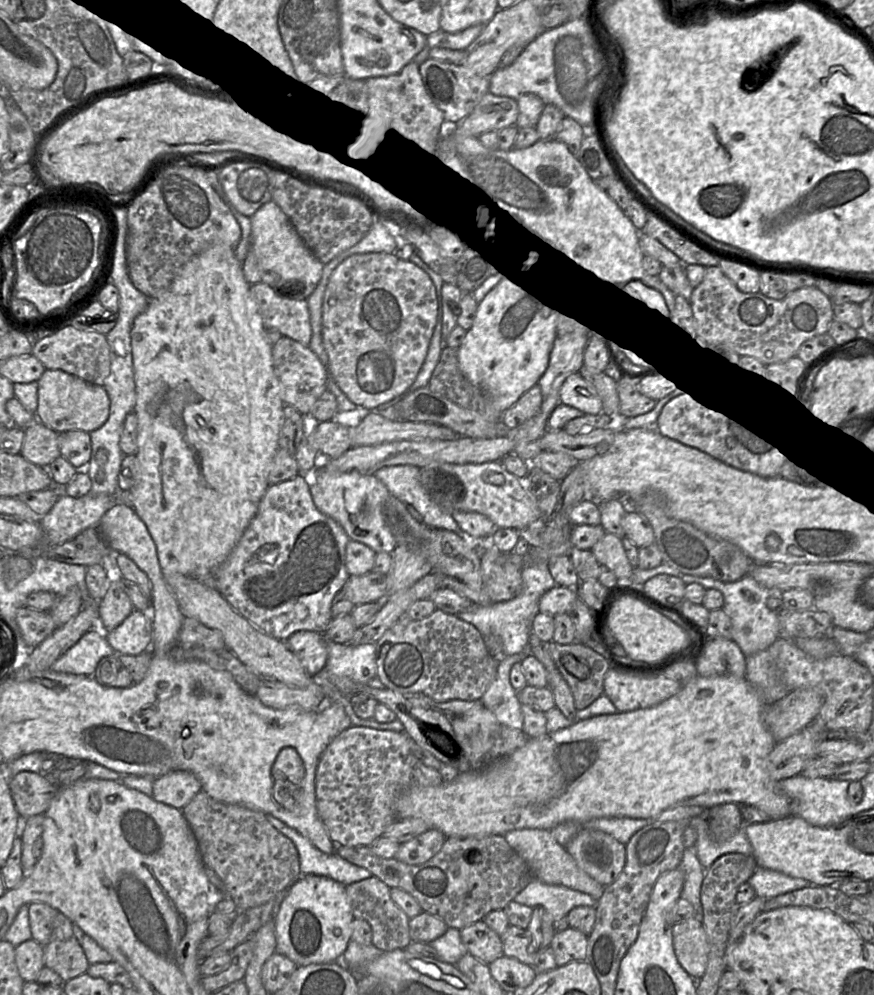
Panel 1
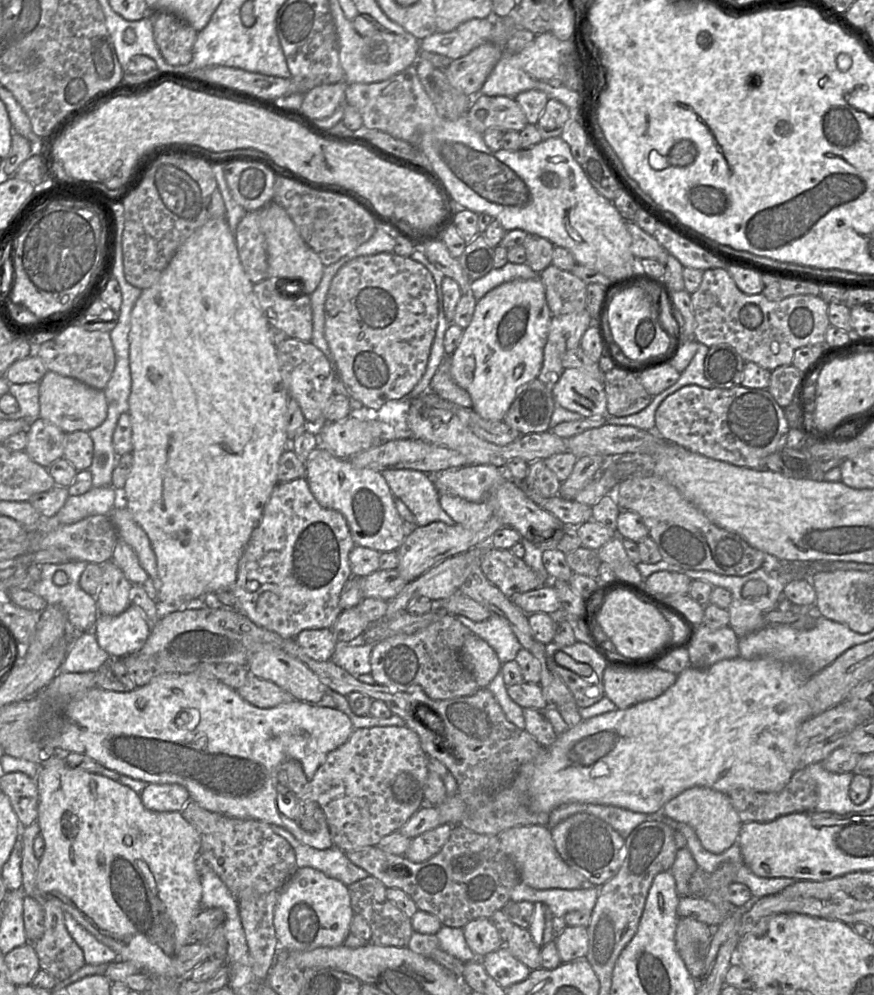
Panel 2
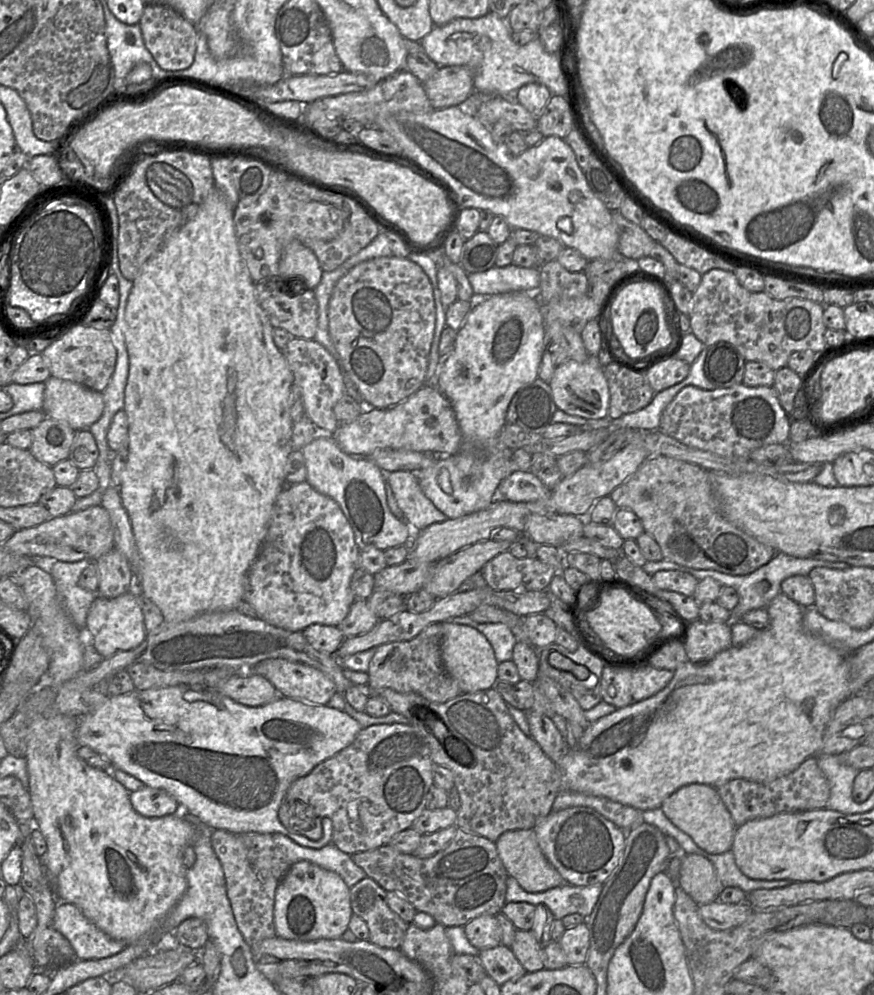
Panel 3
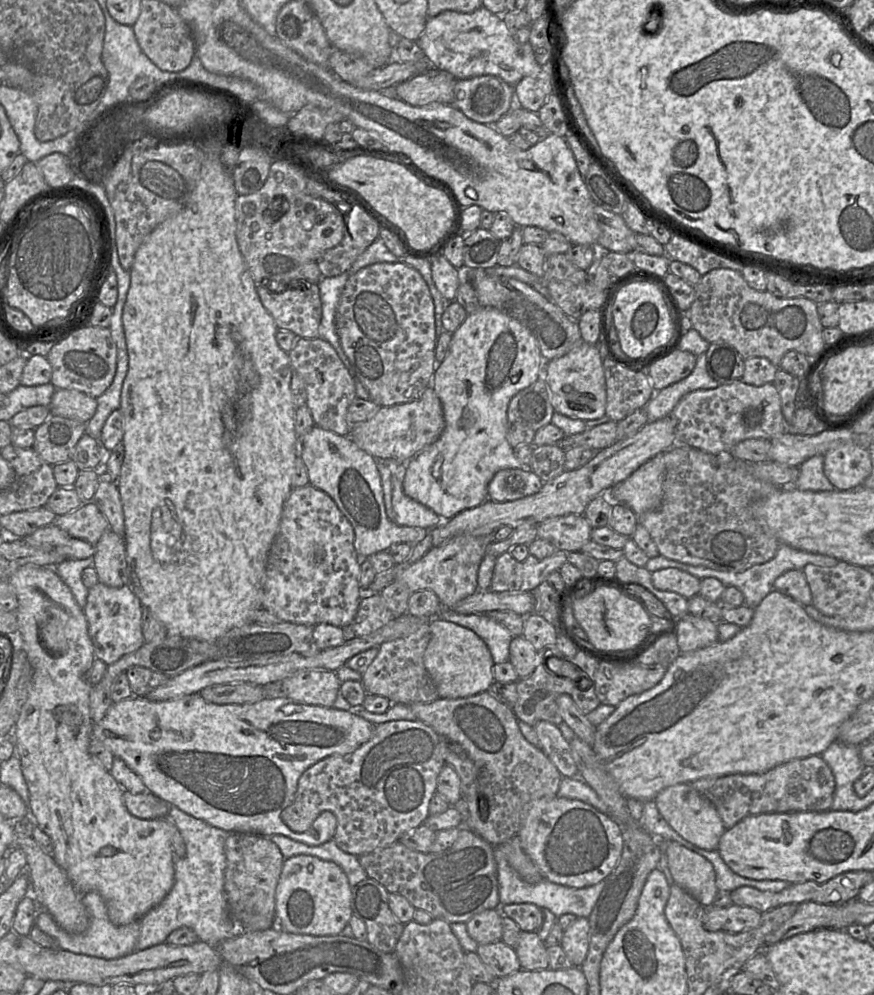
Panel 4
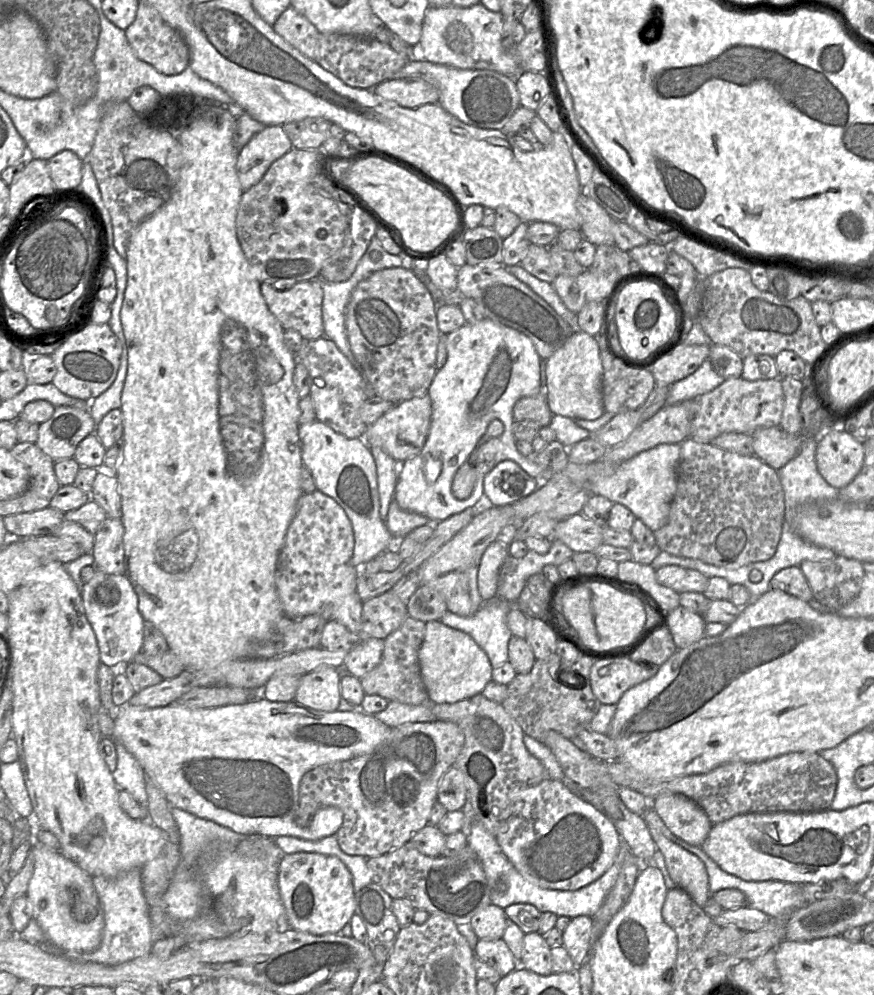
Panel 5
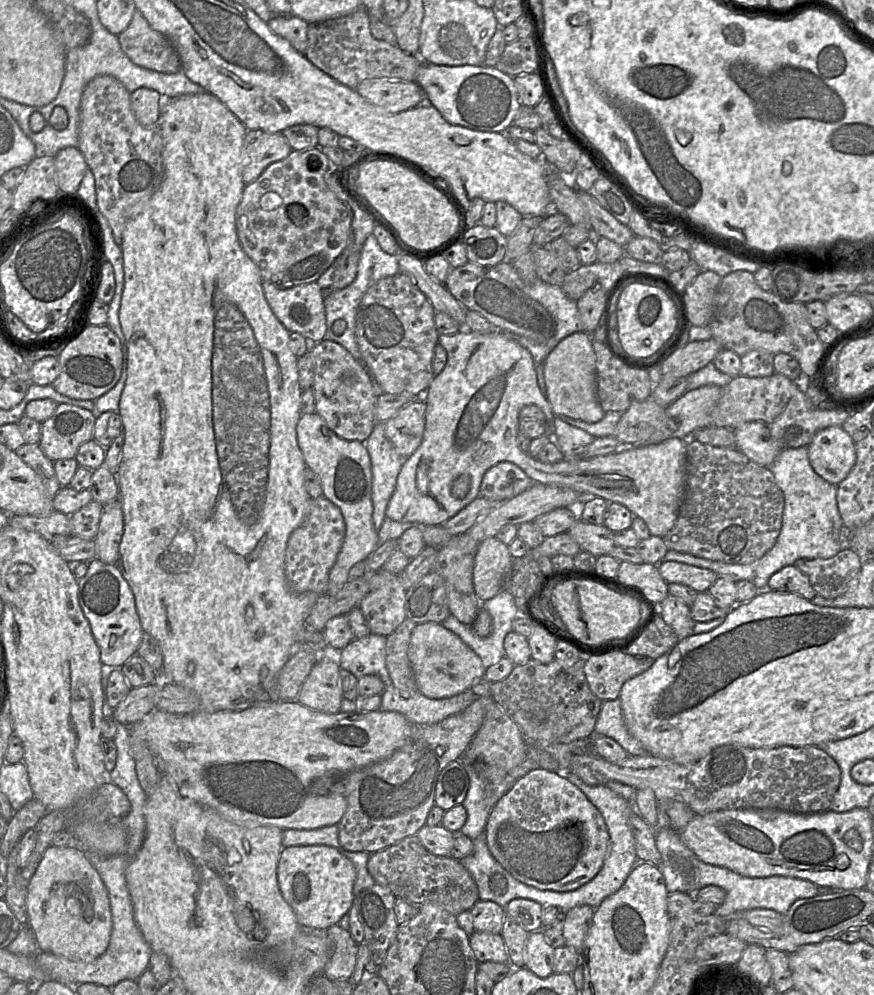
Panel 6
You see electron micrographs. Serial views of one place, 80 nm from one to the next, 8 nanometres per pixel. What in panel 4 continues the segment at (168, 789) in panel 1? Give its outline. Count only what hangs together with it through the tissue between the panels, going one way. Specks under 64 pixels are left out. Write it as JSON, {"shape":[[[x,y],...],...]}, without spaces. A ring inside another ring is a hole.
{"shape":[[[124,791],[123,801],[129,813],[137,818],[153,820],[169,817],[169,804],[150,791],[140,794]]]}

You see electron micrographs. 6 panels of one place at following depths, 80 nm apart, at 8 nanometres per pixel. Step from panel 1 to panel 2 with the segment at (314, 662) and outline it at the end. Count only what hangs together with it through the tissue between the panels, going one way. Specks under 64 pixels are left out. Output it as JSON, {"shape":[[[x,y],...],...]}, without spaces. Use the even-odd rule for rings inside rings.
{"shape":[[[328,628],[302,630],[295,640],[310,658],[320,662],[331,659],[338,643]]]}

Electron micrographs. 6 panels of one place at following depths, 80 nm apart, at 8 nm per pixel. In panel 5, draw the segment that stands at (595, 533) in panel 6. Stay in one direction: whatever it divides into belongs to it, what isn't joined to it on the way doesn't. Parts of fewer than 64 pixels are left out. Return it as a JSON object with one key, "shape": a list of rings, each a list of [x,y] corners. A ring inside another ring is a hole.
{"shape":[[[581,513],[557,522],[551,539],[567,545],[574,553],[594,552],[603,543],[603,527]]]}

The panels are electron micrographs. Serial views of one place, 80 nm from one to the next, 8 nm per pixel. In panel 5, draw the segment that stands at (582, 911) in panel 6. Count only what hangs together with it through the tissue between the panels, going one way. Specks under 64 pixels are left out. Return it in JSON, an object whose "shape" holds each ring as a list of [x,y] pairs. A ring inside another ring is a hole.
{"shape":[[[577,916],[562,932],[563,947],[578,968],[591,954],[592,917]]]}

